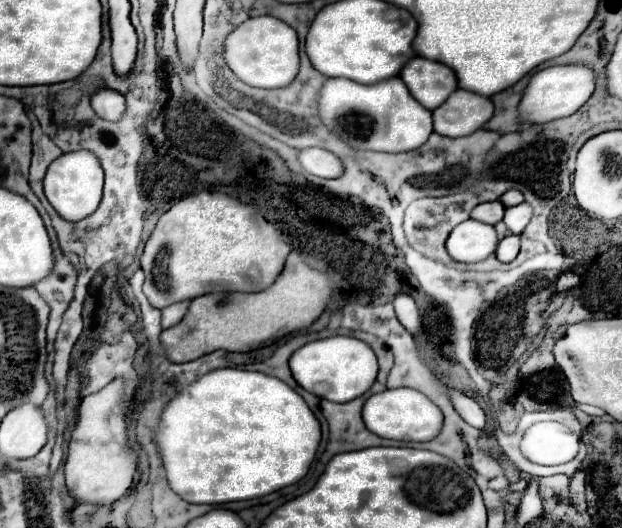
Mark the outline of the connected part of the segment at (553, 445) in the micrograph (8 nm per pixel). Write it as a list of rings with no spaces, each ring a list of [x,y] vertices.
[[[537,422],[525,430],[521,452],[535,464],[565,464],[579,452],[579,442],[571,442],[571,438],[573,432],[559,422]]]

